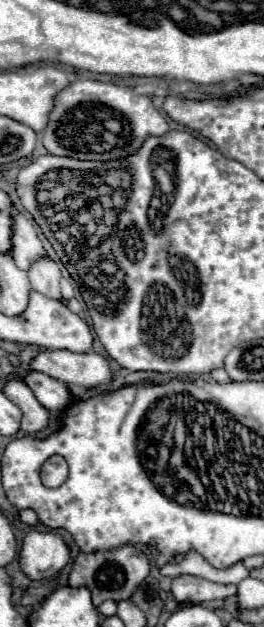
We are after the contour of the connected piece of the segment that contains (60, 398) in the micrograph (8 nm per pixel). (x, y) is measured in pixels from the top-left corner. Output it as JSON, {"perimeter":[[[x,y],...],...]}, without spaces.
{"perimeter":[[[31,372],[25,382],[33,390],[37,400],[41,400],[41,404],[45,404],[45,408],[49,410],[65,410],[75,400],[67,384],[53,380],[51,376],[45,376],[41,372]]]}

